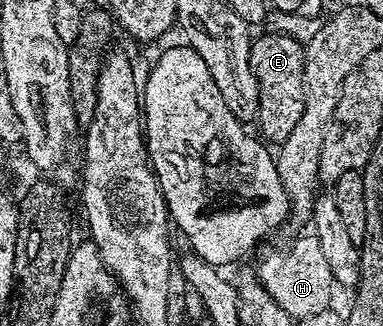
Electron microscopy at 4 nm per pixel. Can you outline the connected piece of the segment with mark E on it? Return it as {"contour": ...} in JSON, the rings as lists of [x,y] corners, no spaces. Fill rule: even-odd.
{"contour":[[[266,30],[263,36],[255,35],[250,42],[250,65],[258,83],[257,131],[263,141],[280,146],[292,134],[300,114],[304,114],[304,58],[303,41],[283,32]]]}

